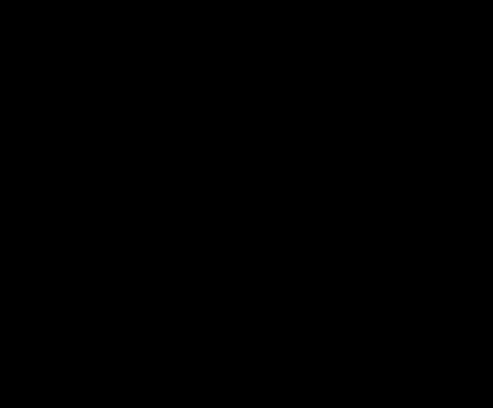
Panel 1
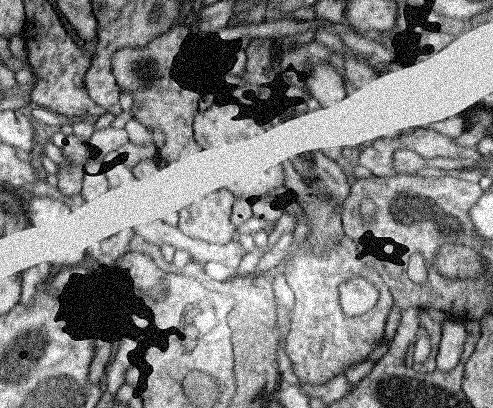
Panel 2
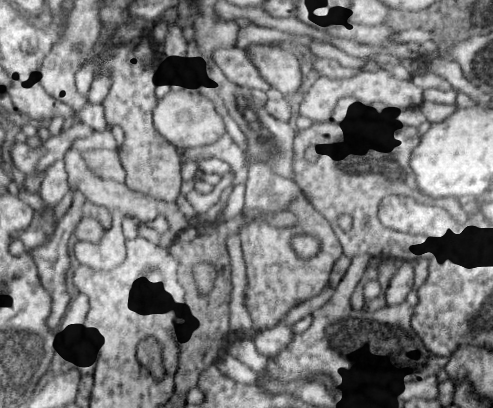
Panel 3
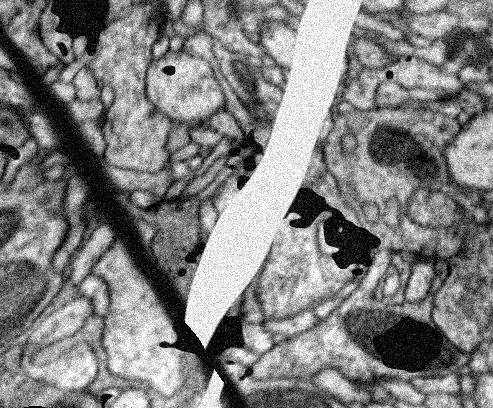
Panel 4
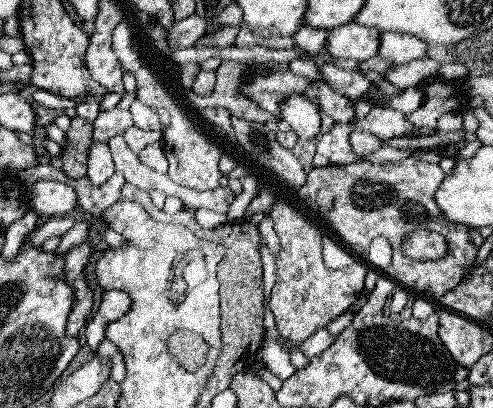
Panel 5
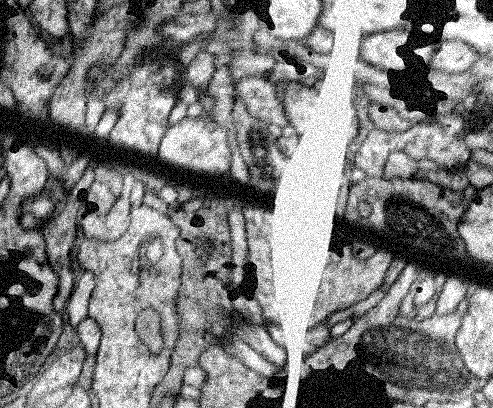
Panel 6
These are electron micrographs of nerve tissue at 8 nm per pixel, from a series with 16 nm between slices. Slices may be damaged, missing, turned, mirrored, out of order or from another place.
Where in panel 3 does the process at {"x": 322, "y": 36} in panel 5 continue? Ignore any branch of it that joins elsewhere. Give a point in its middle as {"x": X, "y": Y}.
{"x": 278, "y": 7}

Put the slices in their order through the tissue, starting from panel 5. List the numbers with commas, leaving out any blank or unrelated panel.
5, 2, 4, 6, 3

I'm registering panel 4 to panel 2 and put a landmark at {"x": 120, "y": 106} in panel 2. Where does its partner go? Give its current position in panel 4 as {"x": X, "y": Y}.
{"x": 73, "y": 52}

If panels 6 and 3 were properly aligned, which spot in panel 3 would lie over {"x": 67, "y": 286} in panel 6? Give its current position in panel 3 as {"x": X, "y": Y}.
{"x": 60, "y": 307}

